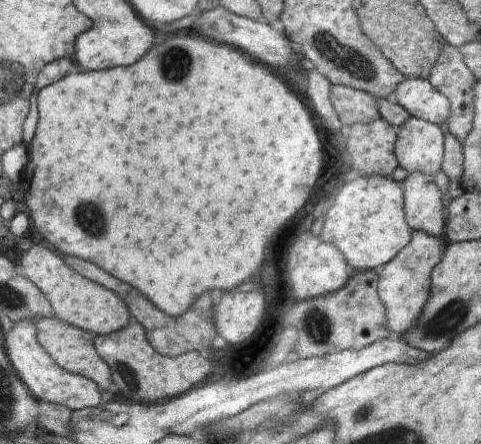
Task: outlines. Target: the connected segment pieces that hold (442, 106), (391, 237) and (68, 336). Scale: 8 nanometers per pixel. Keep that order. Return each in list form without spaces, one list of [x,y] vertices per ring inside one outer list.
[[[406,77],[397,87],[392,97],[412,117],[416,117],[432,124],[443,126],[453,116],[450,100],[439,89],[434,88],[429,80]]]
[[[356,176],[346,180],[334,204],[324,212],[320,237],[326,244],[339,248],[356,272],[370,271],[389,263],[410,242],[404,196],[404,188],[392,177]]]
[[[56,317],[37,319],[34,323],[37,327],[37,339],[40,341],[42,348],[49,352],[49,355],[58,365],[61,365],[68,372],[93,380],[96,384],[101,385],[102,390],[106,391],[112,382],[112,369],[97,352],[96,345],[93,343],[96,337],[93,333],[63,323]]]

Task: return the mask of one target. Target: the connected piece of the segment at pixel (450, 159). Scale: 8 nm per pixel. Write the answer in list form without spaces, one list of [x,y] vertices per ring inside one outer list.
[[[445,130],[444,154],[441,164],[441,170],[449,176],[450,188],[448,193],[452,198],[460,198],[465,193],[460,178],[463,171],[463,150],[460,140],[456,136],[452,136],[450,131]]]

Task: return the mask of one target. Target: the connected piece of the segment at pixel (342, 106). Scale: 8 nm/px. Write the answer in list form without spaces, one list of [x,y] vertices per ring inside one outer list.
[[[331,85],[329,97],[339,122],[343,125],[370,123],[381,118],[376,97],[367,92],[344,85]]]

